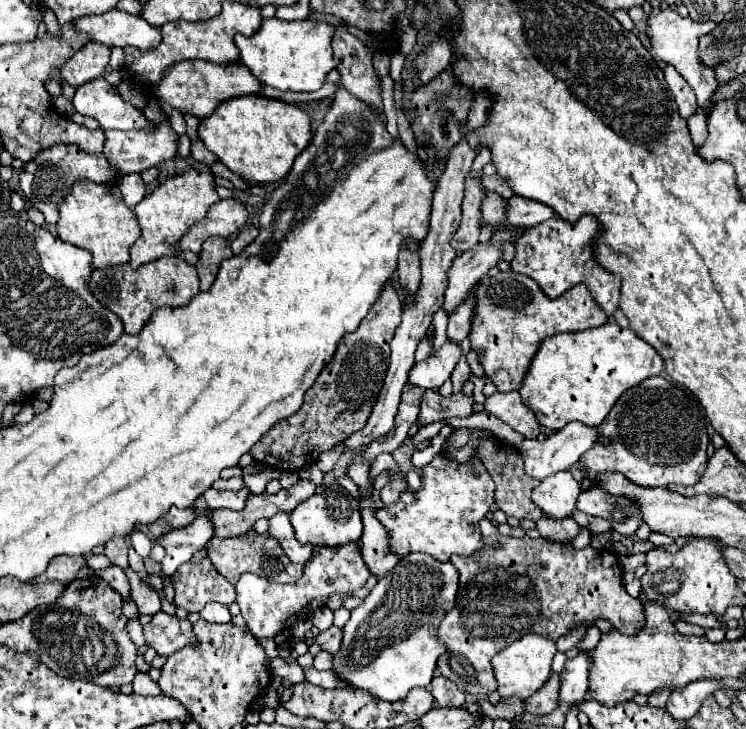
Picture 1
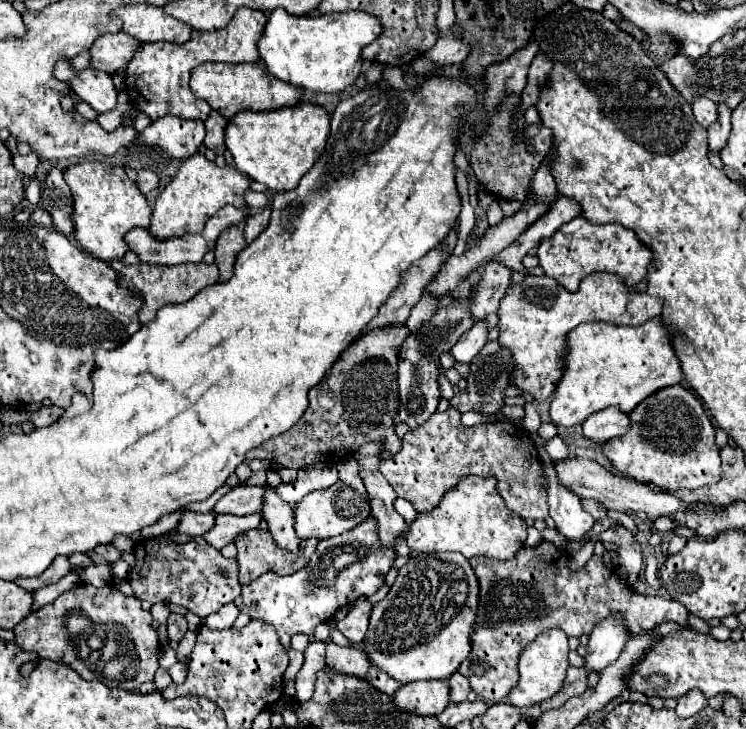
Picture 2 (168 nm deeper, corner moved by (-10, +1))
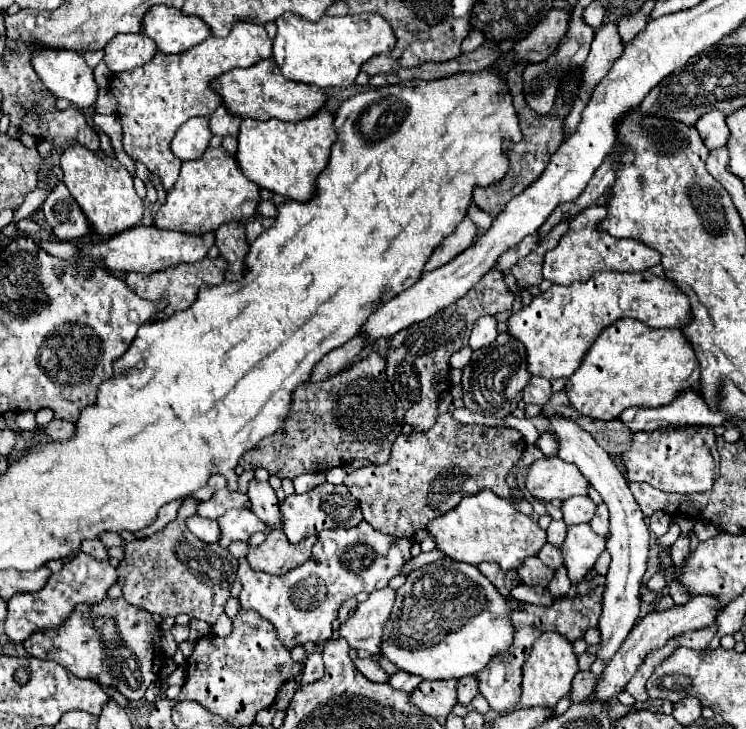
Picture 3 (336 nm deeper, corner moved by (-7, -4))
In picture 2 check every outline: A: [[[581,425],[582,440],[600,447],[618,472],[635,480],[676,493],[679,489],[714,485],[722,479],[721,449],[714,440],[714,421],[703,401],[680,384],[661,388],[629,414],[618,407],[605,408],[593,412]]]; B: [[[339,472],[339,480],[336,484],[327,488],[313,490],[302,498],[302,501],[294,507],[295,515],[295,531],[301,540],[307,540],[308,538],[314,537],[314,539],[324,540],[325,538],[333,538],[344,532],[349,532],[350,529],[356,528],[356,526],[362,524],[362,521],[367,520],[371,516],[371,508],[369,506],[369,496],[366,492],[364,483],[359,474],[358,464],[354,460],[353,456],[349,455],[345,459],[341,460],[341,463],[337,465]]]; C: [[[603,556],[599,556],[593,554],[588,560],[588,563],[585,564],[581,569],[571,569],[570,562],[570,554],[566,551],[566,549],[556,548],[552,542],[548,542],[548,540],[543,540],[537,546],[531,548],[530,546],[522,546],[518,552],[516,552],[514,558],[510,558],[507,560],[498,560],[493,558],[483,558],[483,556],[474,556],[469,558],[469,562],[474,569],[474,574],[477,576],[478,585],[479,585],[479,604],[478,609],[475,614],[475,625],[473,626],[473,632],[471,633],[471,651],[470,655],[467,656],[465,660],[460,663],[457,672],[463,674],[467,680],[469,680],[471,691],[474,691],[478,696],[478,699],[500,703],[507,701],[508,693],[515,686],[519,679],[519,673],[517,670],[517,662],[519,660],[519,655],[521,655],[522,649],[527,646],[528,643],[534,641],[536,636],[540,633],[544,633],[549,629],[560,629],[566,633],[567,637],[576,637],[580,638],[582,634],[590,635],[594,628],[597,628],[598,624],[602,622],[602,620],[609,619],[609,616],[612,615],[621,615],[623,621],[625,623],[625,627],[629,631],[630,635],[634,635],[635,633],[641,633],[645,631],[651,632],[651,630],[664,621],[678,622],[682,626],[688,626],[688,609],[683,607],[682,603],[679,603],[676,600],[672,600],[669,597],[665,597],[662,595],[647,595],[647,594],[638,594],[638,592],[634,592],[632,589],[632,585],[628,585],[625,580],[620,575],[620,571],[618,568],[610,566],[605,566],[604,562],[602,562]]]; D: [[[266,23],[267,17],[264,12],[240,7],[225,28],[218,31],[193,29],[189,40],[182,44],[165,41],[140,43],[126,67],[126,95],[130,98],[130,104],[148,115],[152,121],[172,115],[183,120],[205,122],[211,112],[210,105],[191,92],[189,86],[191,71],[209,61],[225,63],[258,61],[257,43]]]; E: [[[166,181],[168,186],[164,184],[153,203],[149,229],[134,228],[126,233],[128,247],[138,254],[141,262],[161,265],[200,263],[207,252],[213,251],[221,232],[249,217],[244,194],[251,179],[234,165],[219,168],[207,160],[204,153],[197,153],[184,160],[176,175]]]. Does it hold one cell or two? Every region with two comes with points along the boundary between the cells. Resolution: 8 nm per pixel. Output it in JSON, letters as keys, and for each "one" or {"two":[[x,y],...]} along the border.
{"A":{"two":[[629,414],[629,428],[621,435],[605,441],[599,446]]},"B":"one","C":"one","D":"one","E":{"two":[[246,206],[226,204],[195,233],[158,240],[149,233],[149,229]]}}

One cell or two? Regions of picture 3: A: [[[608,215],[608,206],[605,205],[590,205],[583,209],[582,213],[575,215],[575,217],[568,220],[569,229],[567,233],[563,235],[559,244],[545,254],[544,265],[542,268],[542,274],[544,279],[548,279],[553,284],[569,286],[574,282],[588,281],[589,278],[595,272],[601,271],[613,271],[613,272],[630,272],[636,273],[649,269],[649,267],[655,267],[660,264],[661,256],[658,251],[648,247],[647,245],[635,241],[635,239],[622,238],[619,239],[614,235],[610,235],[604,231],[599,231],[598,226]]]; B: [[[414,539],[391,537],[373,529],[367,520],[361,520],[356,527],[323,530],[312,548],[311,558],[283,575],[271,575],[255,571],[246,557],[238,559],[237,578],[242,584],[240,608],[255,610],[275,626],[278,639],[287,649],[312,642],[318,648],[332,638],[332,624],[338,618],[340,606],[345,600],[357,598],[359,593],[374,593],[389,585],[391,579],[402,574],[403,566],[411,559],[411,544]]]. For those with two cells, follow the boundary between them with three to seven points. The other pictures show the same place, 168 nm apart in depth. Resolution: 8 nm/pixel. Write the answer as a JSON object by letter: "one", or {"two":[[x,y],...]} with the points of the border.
{"A":"one","B":"one"}

